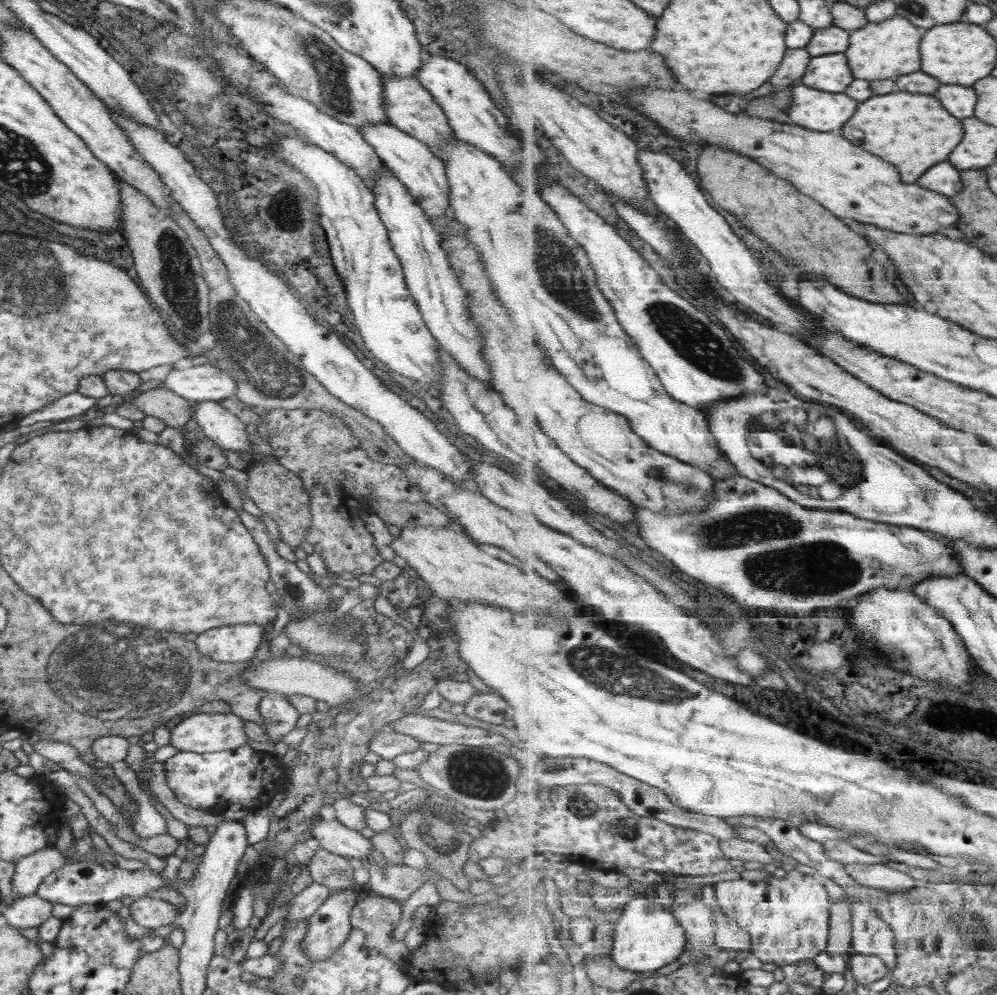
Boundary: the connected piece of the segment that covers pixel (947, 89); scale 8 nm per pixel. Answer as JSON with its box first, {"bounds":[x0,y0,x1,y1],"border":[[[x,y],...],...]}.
{"bounds":[934,84,980,120],"border":[[[943,84],[941,88],[934,93],[936,96],[942,96],[942,102],[954,116],[963,120],[976,117],[976,108],[980,102],[980,95],[974,86],[964,86],[962,84]]]}

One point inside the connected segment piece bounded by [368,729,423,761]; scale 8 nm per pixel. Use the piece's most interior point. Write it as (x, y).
(387, 745)

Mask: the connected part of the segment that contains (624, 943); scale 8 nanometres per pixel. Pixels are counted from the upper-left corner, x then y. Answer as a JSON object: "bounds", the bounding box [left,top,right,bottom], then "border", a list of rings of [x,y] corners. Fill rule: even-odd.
{"bounds":[613,898,690,973],"border":[[[638,898],[626,905],[617,926],[613,957],[622,968],[652,973],[676,960],[684,961],[690,942],[685,925],[672,911],[658,906],[648,898]]]}

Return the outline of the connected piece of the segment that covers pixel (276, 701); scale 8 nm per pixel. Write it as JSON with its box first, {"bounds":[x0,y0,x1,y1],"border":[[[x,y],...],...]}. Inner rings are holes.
{"bounds":[258,694,300,743],"border":[[[267,694],[261,698],[258,709],[264,719],[264,729],[275,743],[286,737],[298,724],[300,714],[285,697]]]}

